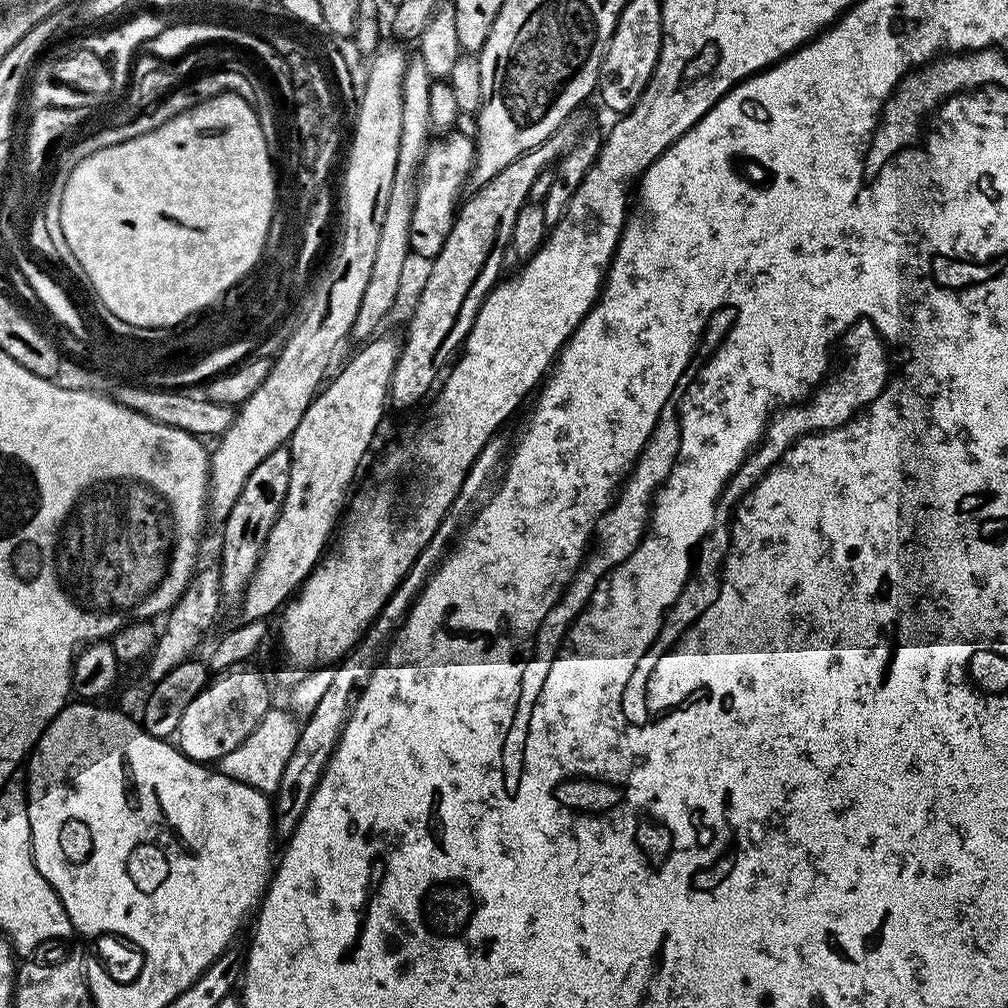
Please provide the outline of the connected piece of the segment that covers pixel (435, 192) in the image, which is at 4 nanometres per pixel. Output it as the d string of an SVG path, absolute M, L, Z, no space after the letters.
M457 134L450 135L449 140L429 143L424 149L424 160L416 174L416 199L410 222L409 249L425 258L431 258L442 250L446 238L456 219L460 191L465 191L468 175L472 172L472 161L476 159L474 140Z

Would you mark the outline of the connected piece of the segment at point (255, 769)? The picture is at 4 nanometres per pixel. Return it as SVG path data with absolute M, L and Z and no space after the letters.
M269 707L268 713L260 719L258 726L230 754L226 754L218 761L218 770L238 782L242 782L251 788L257 788L259 792L274 794L282 782L282 774L286 771L286 764L290 762L290 754L294 754L294 746L298 742L298 734L301 725L296 716L283 707Z

